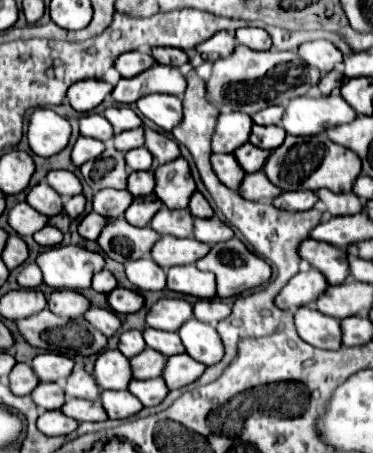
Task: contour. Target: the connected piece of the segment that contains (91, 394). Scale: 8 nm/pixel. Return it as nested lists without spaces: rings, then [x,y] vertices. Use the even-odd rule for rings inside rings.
[[[76,366],[70,374],[70,378],[64,384],[64,394],[70,398],[86,398],[86,400],[98,400],[100,398],[100,388],[92,374],[88,374],[84,368]]]

